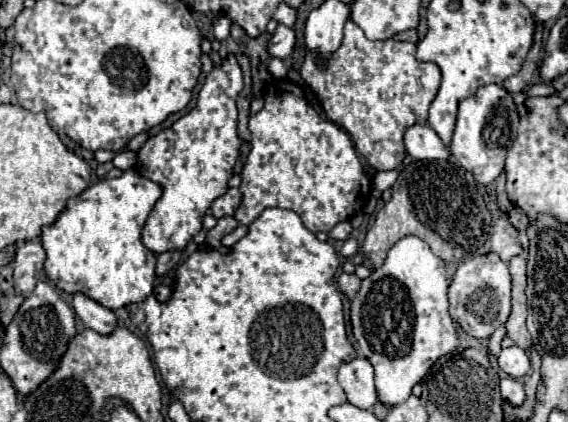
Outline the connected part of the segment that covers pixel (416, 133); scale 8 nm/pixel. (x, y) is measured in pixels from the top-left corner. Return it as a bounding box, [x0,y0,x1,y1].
[403,124,449,160]

